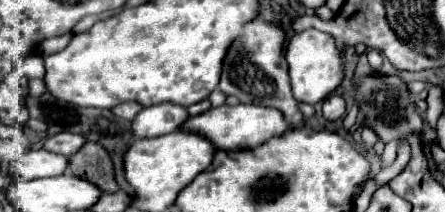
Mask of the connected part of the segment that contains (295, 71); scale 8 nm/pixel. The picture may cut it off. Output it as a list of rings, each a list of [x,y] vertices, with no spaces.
[[[308,29],[302,33],[296,33],[284,53],[288,67],[290,67],[290,83],[292,83],[292,93],[294,99],[300,103],[318,103],[326,95],[330,95],[342,81],[342,55],[334,45],[334,39],[328,33]]]

